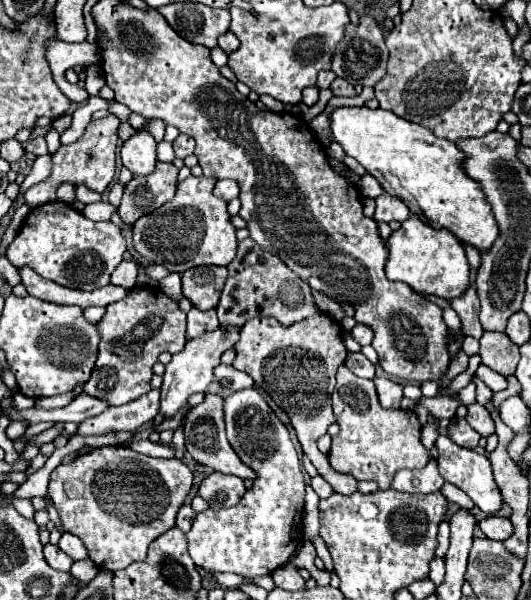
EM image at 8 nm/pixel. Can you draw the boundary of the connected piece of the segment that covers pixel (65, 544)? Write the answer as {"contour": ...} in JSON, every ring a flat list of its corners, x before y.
{"contour":[[55,516,53,524,55,524,55,528,61,532,59,548,61,548,65,554,69,554,73,560,85,560,85,558,87,558,87,548,83,546,83,542,81,542,79,538,75,538,73,534,67,534,67,532,63,530,63,526,61,526,61,522,59,522,59,516]]}

